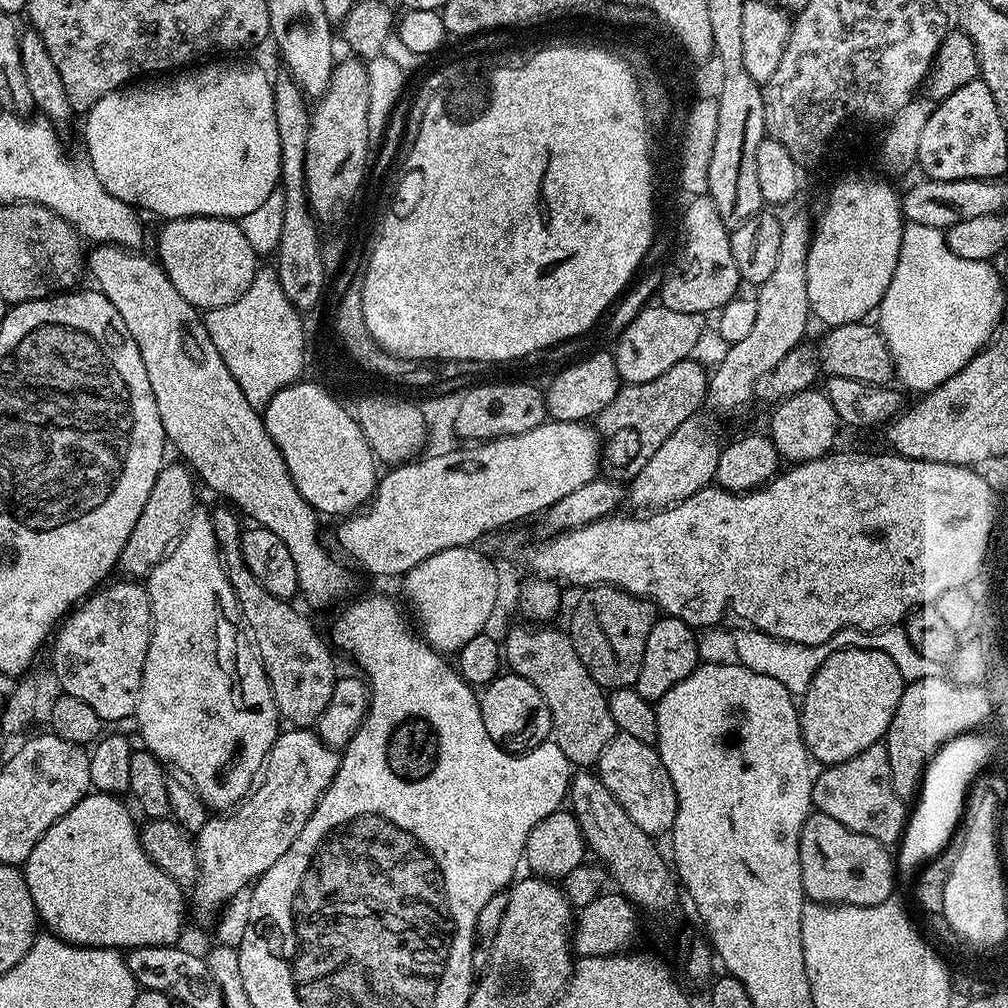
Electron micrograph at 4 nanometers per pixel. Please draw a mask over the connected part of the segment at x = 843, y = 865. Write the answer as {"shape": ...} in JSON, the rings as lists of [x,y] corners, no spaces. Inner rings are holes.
{"shape":[[[813,811],[802,826],[798,846],[805,897],[817,904],[881,904],[893,895],[892,883],[897,876],[893,853],[891,856],[888,852],[891,851],[874,838],[842,826],[842,822],[830,818],[830,814]]]}

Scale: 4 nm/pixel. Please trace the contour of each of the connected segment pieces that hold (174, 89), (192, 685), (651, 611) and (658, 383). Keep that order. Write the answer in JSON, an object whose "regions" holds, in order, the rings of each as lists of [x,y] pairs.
{"regions":[[[[224,60],[221,64],[204,62],[187,70],[176,70],[171,74],[160,74],[155,78],[144,78],[102,98],[86,114],[84,140],[88,143],[87,163],[91,164],[98,182],[114,198],[135,206],[145,213],[153,212],[159,218],[177,220],[179,216],[222,216],[239,218],[250,214],[271,192],[277,191],[280,183],[278,125],[275,121],[273,81],[256,64],[231,64]]],[[[193,511],[187,524],[184,525],[180,539],[168,549],[168,552],[146,577],[148,601],[152,611],[152,633],[150,634],[150,646],[146,650],[146,662],[142,670],[142,686],[138,694],[134,721],[136,720],[137,726],[140,727],[140,736],[144,739],[143,747],[154,753],[165,765],[171,766],[173,764],[178,771],[185,772],[185,774],[180,774],[187,777],[192,787],[196,789],[196,793],[202,798],[202,802],[208,805],[209,809],[231,810],[252,791],[254,781],[259,777],[266,754],[272,749],[272,744],[278,735],[278,727],[276,728],[278,713],[265,672],[250,672],[250,670],[244,672],[244,666],[242,666],[242,674],[238,674],[238,678],[232,672],[232,666],[238,664],[236,654],[232,654],[232,600],[236,595],[230,586],[230,578],[226,578],[224,563],[220,561],[220,544],[214,534],[212,517],[207,511],[200,511]]],[[[598,584],[583,589],[580,601],[572,612],[572,621],[566,625],[566,631],[574,642],[574,650],[578,658],[582,658],[582,666],[590,670],[590,678],[598,682],[601,688],[631,688],[638,678],[638,670],[642,670],[642,658],[646,654],[646,638],[650,638],[650,630],[658,619],[658,609],[651,600],[643,596],[631,596],[621,588],[613,588],[610,584]]],[[[689,358],[670,366],[670,370],[666,370],[666,374],[658,374],[658,378],[654,378],[654,382],[624,384],[620,393],[610,402],[610,406],[603,408],[594,420],[595,431],[603,441],[603,471],[605,468],[608,471],[605,473],[611,479],[618,481],[623,481],[625,477],[636,476],[638,470],[642,470],[642,466],[646,466],[646,462],[654,454],[654,450],[658,450],[658,446],[662,446],[662,442],[666,442],[666,438],[670,438],[670,434],[674,434],[674,430],[678,430],[678,426],[682,426],[682,422],[697,415],[701,411],[700,407],[705,407],[709,379],[709,373],[707,371],[704,373],[703,366],[696,361],[696,358]]]]}

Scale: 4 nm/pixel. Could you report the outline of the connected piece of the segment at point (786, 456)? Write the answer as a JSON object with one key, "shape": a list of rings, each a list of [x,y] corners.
{"shape":[[[813,386],[802,390],[793,396],[787,396],[786,399],[779,401],[772,412],[772,421],[769,422],[767,431],[772,437],[774,446],[778,450],[781,461],[784,462],[803,462],[806,460],[817,460],[819,456],[827,456],[833,451],[836,440],[836,431],[842,428],[842,423],[834,407],[830,404],[830,398],[824,390]]]}

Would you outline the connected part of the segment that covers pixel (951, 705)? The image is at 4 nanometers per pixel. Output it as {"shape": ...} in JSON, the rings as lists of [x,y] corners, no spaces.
{"shape":[[[933,674],[904,685],[898,710],[894,710],[894,718],[882,741],[886,746],[886,754],[890,754],[890,782],[894,786],[894,794],[898,794],[902,801],[912,802],[917,799],[924,779],[924,769],[947,740],[953,740],[963,732],[983,729],[987,725],[984,723],[993,719],[987,687],[957,683],[951,684],[943,680],[940,674]]]}

